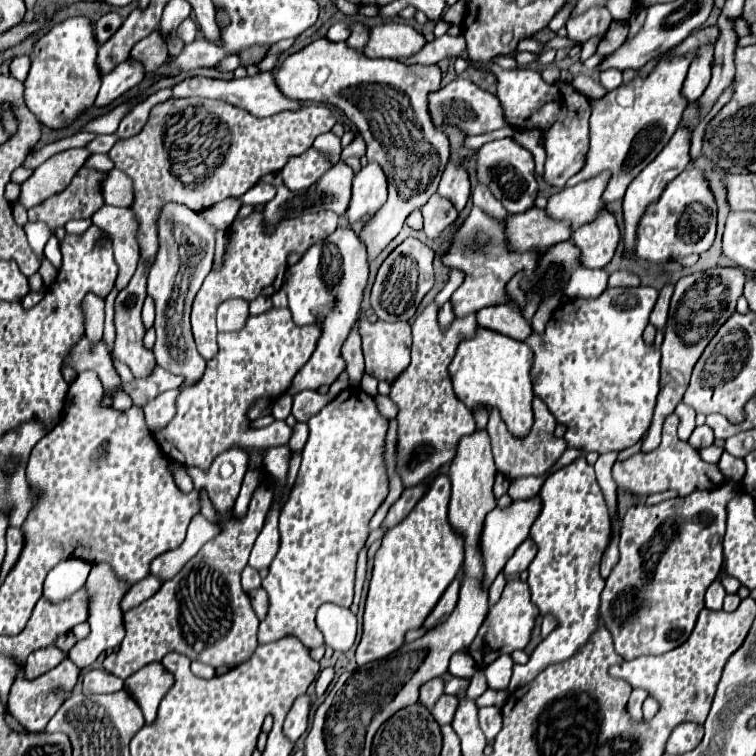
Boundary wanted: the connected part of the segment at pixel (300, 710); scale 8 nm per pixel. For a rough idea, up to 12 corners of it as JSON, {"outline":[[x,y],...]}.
{"outline":[[297,697],[283,733],[297,741],[309,719],[309,697]]}

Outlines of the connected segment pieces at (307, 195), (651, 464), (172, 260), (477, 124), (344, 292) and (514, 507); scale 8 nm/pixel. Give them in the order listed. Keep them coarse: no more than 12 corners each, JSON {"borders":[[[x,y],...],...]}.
{"borders":[[[329,169],[303,191],[285,187],[265,203],[263,227],[275,229],[285,215],[349,205],[351,169]],[[677,415],[649,453],[615,461],[621,491],[689,495],[727,481],[677,437]],[[187,205],[159,211],[155,299],[159,367],[179,389],[143,407],[151,431],[205,373],[189,313],[215,251],[213,227]],[[461,79],[429,93],[435,127],[465,135],[511,125],[495,95]],[[349,227],[287,269],[293,323],[323,329],[287,391],[331,385],[359,319],[367,253]],[[539,497],[487,513],[483,589],[529,537]]]}

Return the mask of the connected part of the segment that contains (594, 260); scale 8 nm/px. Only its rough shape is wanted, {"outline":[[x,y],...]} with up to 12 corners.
{"outline":[[601,209],[571,239],[583,267],[605,267],[619,243],[615,213]]}

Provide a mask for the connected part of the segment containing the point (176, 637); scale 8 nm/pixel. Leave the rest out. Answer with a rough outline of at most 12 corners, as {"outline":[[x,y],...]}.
{"outline":[[259,485],[105,657],[127,679],[179,651],[215,669],[259,645],[241,589],[269,505]]}

